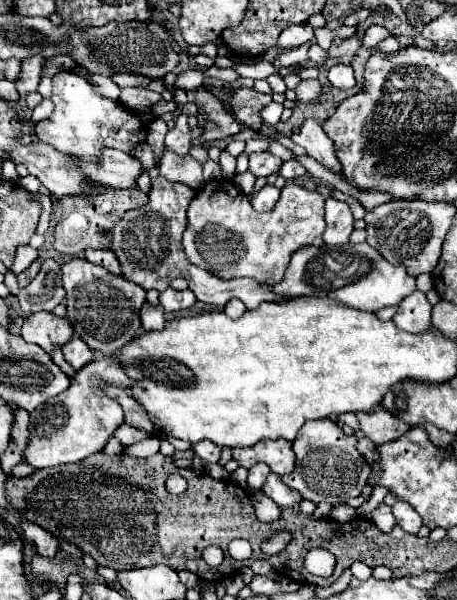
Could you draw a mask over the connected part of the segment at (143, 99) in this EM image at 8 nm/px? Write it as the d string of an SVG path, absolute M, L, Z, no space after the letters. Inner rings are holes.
M123 88L119 101L128 108L150 106L162 100L162 95L144 88Z

